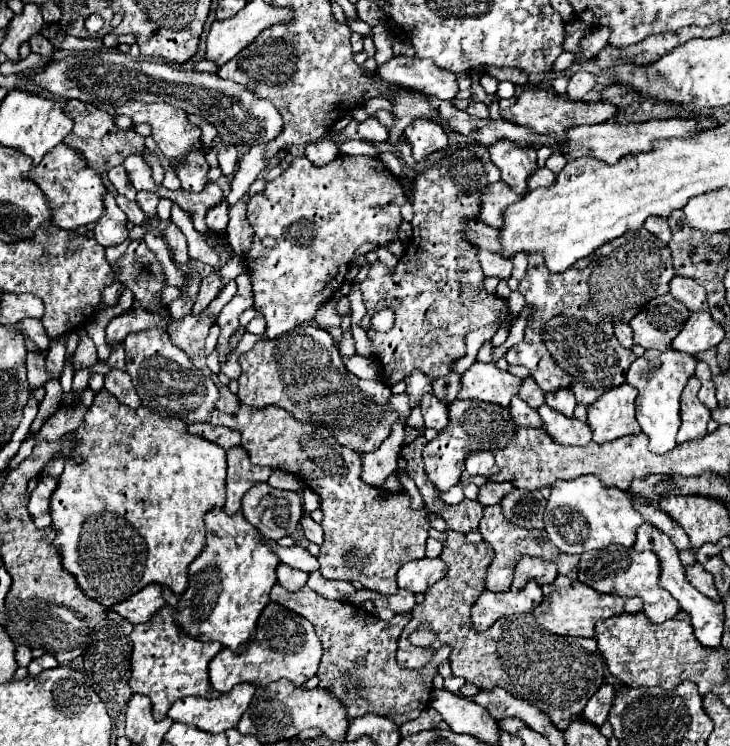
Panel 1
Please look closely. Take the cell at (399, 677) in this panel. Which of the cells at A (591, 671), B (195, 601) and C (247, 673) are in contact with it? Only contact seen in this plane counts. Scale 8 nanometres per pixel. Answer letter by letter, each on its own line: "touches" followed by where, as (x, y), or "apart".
A: touches (451, 650)
B: touches (270, 591)
C: touches (310, 622)

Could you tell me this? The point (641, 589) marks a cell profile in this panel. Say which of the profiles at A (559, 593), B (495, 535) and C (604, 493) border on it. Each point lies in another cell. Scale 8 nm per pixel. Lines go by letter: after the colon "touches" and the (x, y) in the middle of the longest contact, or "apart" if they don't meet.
A: touches (611, 593)
B: touches (577, 566)
C: touches (591, 550)

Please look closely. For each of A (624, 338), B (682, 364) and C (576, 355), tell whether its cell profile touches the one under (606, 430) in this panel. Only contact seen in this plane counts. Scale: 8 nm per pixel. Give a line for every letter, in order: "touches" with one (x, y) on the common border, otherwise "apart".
A: apart
B: touches (634, 405)
C: touches (605, 391)

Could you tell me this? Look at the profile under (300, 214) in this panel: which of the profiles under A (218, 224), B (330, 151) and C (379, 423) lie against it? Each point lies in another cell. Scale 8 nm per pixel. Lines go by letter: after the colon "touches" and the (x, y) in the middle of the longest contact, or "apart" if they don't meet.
A: apart
B: touches (318, 165)
C: touches (289, 330)

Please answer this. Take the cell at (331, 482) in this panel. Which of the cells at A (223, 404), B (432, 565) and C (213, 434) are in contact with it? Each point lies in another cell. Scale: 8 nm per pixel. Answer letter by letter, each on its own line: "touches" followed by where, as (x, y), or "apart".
A: touches (228, 413)
B: touches (402, 565)
C: touches (227, 427)

